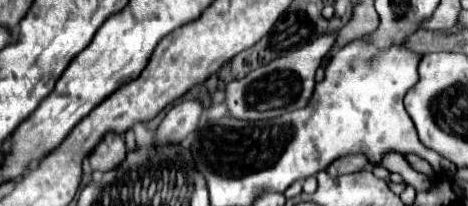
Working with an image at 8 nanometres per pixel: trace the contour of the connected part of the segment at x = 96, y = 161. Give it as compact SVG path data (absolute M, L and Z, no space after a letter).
M107 133L103 141L95 147L95 151L89 155L91 169L99 173L117 167L123 159L125 159L125 141L121 135L115 133Z

